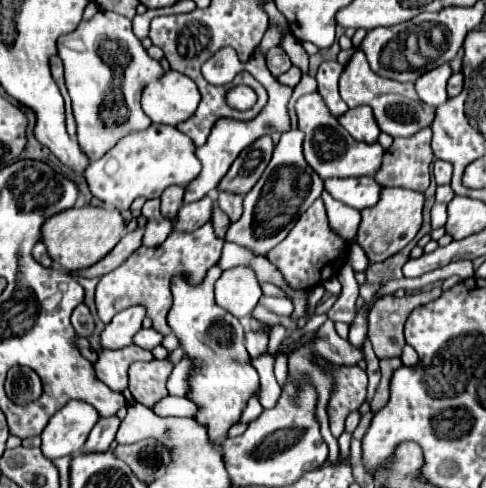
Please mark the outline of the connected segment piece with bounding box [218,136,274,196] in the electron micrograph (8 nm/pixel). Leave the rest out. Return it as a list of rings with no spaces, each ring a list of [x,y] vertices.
[[[270,136],[258,138],[254,144],[250,144],[246,150],[240,152],[240,156],[234,160],[226,176],[220,180],[218,190],[230,192],[230,194],[248,194],[252,186],[258,182],[262,176],[264,168],[270,162],[272,156],[272,140]]]

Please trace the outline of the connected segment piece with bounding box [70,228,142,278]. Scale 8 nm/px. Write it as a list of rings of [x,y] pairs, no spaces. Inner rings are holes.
[[[136,228],[134,232],[128,232],[120,238],[118,246],[114,246],[114,250],[110,250],[110,254],[106,254],[106,258],[102,258],[102,262],[98,262],[96,266],[90,266],[86,270],[76,270],[70,272],[72,276],[80,276],[80,278],[96,278],[96,276],[104,276],[110,270],[114,270],[116,266],[120,266],[136,248],[142,246],[142,228]]]

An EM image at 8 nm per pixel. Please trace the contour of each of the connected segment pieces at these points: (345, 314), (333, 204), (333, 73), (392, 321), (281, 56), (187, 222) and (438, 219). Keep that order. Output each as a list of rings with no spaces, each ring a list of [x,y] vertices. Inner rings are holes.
[[[344,263],[336,273],[336,277],[342,285],[342,292],[336,298],[334,306],[328,310],[328,318],[332,322],[346,322],[350,324],[356,314],[356,298],[358,298],[358,284],[355,273],[348,263]]]
[[[324,192],[322,200],[324,200],[326,210],[328,210],[328,220],[330,220],[332,232],[336,232],[344,242],[352,242],[356,238],[356,230],[360,224],[360,212],[346,206],[346,204],[332,200],[328,196],[328,192]]]
[[[328,60],[328,62],[322,62],[322,64],[320,64],[318,74],[316,74],[318,94],[322,96],[324,104],[326,104],[328,110],[330,110],[330,114],[336,116],[336,118],[342,116],[342,114],[348,110],[346,102],[344,102],[344,100],[340,98],[340,94],[338,94],[338,78],[340,78],[342,70],[344,70],[342,64]]]
[[[436,286],[436,288],[428,290],[428,292],[416,292],[416,294],[408,294],[408,296],[404,296],[404,298],[384,296],[384,298],[380,298],[380,300],[372,306],[370,316],[368,316],[368,340],[372,342],[374,352],[376,352],[376,356],[380,358],[380,370],[382,370],[382,380],[380,380],[380,384],[378,384],[378,388],[376,388],[374,398],[370,400],[370,408],[372,408],[372,412],[378,412],[378,410],[388,402],[388,396],[390,396],[390,394],[388,394],[388,384],[390,384],[392,372],[398,370],[398,368],[402,366],[402,362],[400,362],[400,354],[402,354],[404,344],[406,344],[406,342],[404,342],[402,328],[404,328],[404,322],[406,322],[408,314],[410,314],[414,308],[432,302],[432,300],[438,298],[440,294],[442,294],[442,288]],[[382,358],[388,358],[388,360],[382,360]]]
[[[274,46],[266,52],[266,66],[272,70],[272,74],[280,76],[292,66],[292,62],[290,58],[286,58],[286,52],[280,46]]]
[[[202,198],[198,202],[190,202],[180,206],[176,220],[174,220],[174,230],[178,232],[192,232],[206,224],[210,220],[210,208],[212,208],[212,198]]]
[[[434,204],[430,212],[430,224],[432,228],[440,228],[446,224],[446,206],[444,204]]]

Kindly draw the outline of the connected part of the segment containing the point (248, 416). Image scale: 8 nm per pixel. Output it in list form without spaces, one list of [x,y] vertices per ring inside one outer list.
[[[254,396],[254,398],[248,402],[248,406],[244,408],[240,422],[242,422],[242,424],[248,424],[248,422],[252,422],[254,418],[258,418],[258,416],[262,414],[262,410],[264,410],[264,408],[262,408],[262,404],[260,404],[260,402],[258,402],[258,398]]]

